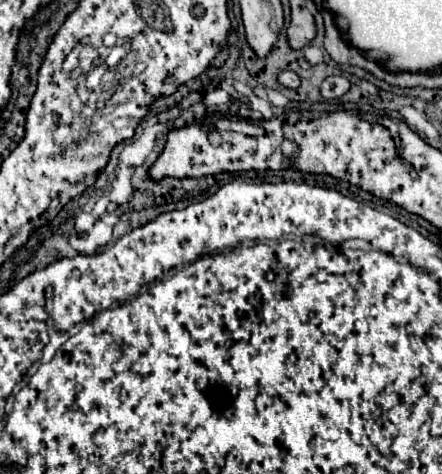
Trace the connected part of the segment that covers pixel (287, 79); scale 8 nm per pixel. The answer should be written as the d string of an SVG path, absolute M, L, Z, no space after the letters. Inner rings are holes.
M285 70L278 74L278 84L284 88L296 88L296 86L300 86L300 80L294 71Z

